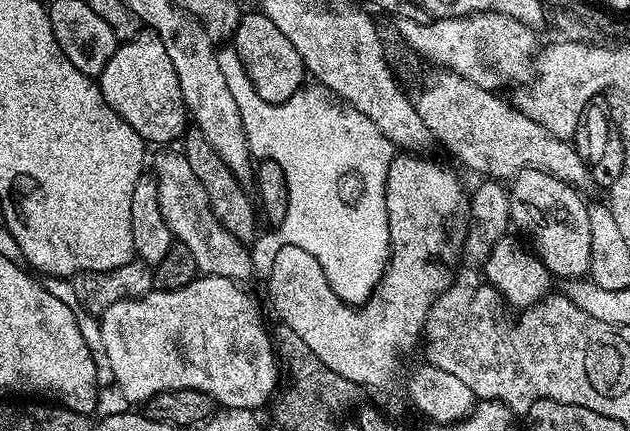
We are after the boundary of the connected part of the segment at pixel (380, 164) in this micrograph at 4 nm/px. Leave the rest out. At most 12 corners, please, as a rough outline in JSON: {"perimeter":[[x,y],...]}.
{"perimeter":[[217,67],[252,158],[285,175],[282,240],[366,305],[391,259],[395,146],[322,87],[265,103]]}

